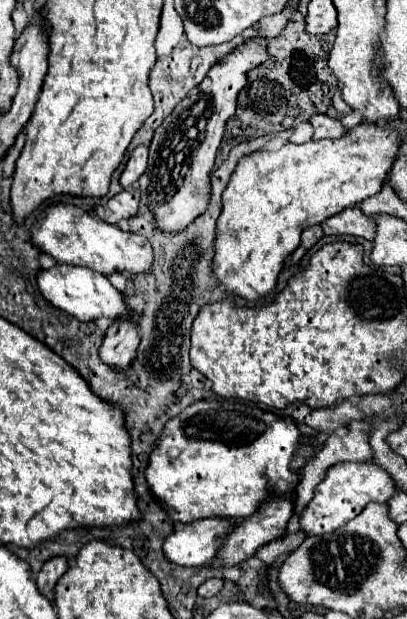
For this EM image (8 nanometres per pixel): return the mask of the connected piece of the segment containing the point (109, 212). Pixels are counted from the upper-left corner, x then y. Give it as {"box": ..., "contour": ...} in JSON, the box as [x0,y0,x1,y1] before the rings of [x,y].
{"box":[96,190,140,226],"contour":[[[122,190],[120,194],[112,196],[104,206],[98,206],[96,216],[100,216],[104,222],[116,226],[120,220],[128,220],[128,218],[136,216],[138,208],[140,208],[140,192]]]}

